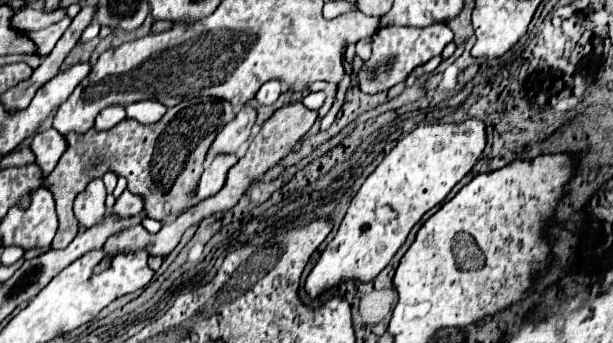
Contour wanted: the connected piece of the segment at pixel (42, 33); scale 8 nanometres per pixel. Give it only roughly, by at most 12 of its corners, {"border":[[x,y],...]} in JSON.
{"border":[[71,17],[39,29],[27,31],[33,37],[39,57],[53,51],[59,37],[71,25]]}

